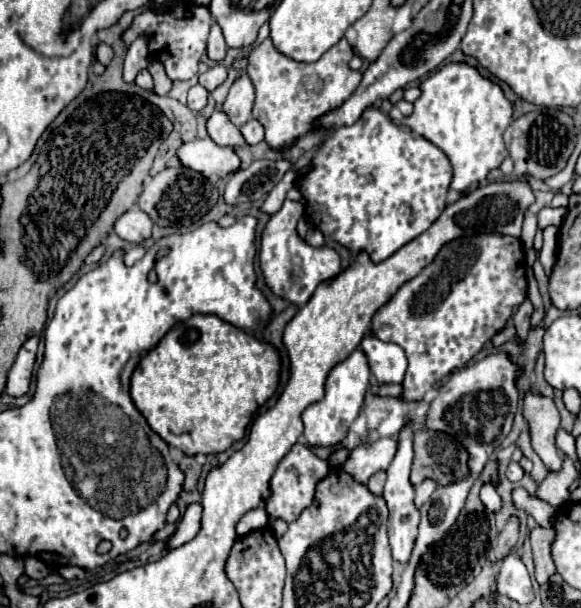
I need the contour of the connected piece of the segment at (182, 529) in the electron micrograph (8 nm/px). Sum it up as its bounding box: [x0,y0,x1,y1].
[166,503,202,549]

